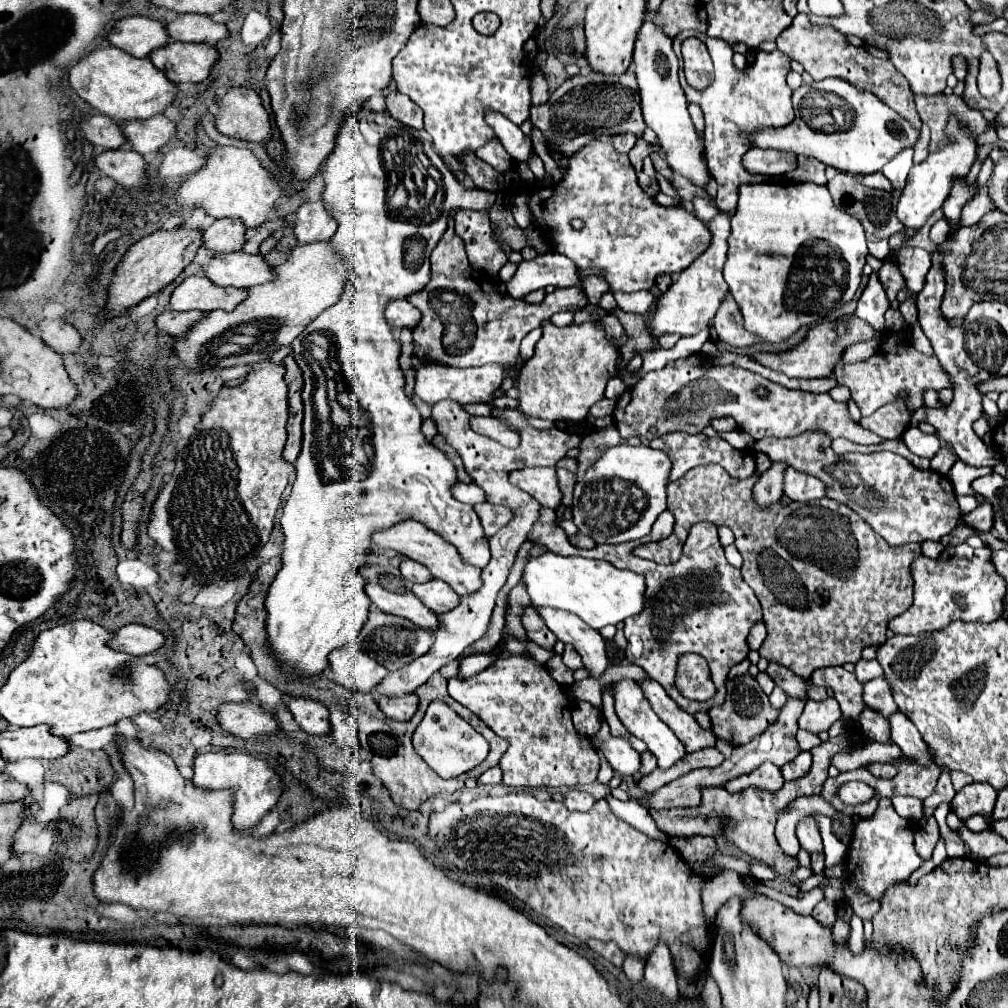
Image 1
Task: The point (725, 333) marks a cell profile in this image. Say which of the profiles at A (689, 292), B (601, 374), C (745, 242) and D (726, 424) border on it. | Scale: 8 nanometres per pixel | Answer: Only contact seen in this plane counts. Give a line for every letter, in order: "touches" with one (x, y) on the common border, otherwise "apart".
A: touches (717, 308)
B: apart
C: touches (742, 318)
D: apart

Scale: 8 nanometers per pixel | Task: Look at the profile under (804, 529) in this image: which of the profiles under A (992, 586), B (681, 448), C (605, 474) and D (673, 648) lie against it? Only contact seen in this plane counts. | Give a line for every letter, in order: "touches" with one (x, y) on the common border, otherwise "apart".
A: touches (911, 592)
B: touches (716, 464)
C: touches (666, 496)
D: touches (681, 548)

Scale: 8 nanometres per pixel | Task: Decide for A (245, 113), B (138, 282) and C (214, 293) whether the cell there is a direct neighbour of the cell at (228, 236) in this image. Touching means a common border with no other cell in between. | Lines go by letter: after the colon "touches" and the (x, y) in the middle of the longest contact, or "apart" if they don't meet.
A: apart
B: touches (203, 238)
C: apart

